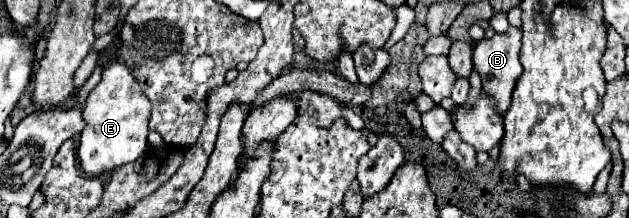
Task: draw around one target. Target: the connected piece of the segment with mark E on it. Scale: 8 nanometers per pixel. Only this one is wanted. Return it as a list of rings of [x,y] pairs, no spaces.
[[[114,62],[112,66],[108,66],[102,72],[102,80],[90,92],[90,96],[86,100],[86,110],[82,114],[86,126],[82,130],[80,148],[78,148],[80,166],[82,166],[86,176],[102,176],[106,172],[112,172],[112,170],[116,170],[116,168],[120,168],[128,162],[138,160],[148,150],[148,112],[150,112],[150,104],[148,104],[148,98],[142,94],[140,88],[138,88],[138,92],[134,92],[134,84],[136,84],[136,80],[128,72],[128,68],[124,68],[120,62]]]

